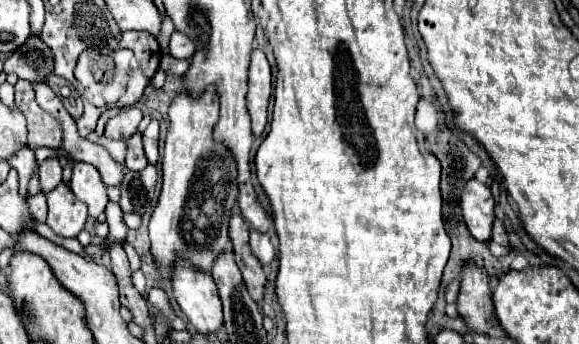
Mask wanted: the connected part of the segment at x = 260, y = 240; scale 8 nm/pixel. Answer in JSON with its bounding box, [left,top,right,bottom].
[251,229,275,273]

